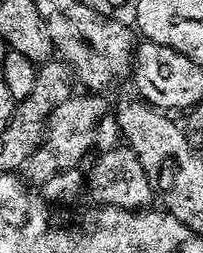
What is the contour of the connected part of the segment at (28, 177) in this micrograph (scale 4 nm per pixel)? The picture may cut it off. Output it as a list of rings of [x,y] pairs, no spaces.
[[[91,93],[72,94],[54,108],[47,120],[47,130],[42,144],[24,163],[21,173],[24,180],[39,187],[63,170],[78,168],[91,151],[103,152],[118,146],[121,139],[116,114],[102,96]]]

